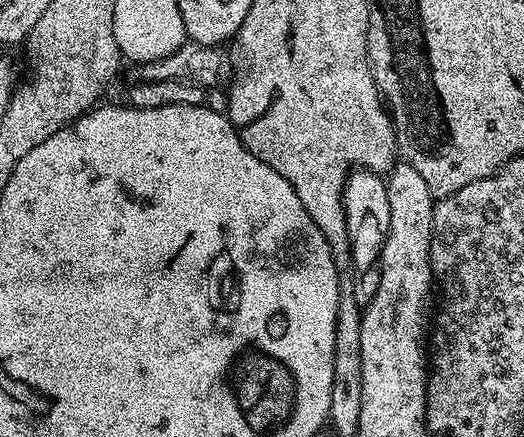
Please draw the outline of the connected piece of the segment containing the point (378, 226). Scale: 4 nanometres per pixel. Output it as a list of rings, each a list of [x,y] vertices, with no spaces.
[[[353,169],[344,185],[344,215],[348,221],[352,266],[360,273],[356,282],[365,292],[371,292],[376,289],[380,279],[380,268],[377,262],[390,220],[390,196],[387,181],[372,170]]]

